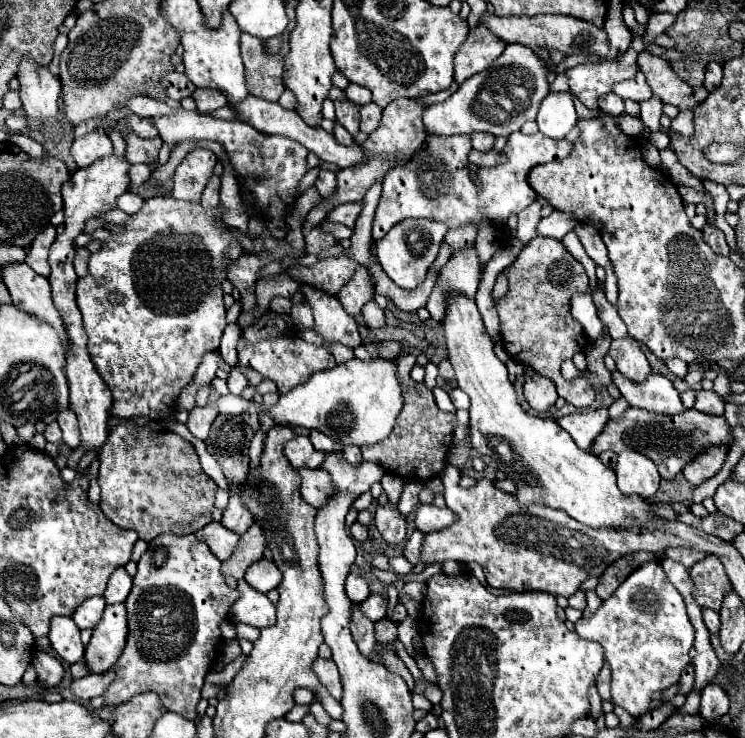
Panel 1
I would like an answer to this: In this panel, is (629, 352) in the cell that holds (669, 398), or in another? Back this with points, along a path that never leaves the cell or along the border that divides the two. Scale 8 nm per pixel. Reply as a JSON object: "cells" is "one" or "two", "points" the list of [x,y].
{"cells":"two","points":[[616,369],[616,371],[621,372],[622,377],[627,377],[634,383],[644,383],[645,378],[651,373]]}

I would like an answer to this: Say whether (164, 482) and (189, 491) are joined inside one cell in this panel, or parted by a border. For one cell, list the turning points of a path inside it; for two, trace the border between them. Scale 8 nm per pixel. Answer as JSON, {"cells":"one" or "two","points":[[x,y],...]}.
{"cells":"one","points":[[178,482]]}

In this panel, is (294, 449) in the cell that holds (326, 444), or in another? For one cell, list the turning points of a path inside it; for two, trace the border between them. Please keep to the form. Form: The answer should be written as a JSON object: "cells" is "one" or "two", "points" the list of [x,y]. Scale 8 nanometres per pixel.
{"cells":"two","points":[[309,437],[311,439],[311,444],[313,444],[313,446],[317,450],[326,453]]}

